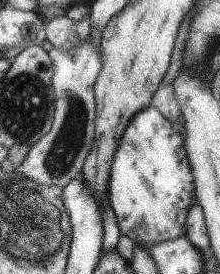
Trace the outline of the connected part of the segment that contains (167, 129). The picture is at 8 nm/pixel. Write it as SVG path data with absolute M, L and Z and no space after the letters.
M151 105L135 114L134 119L119 142L111 170L109 205L115 213L121 235L128 236L135 245L153 246L167 240L187 236L187 218L196 203L196 177L182 132L173 129L173 123L159 108Z

